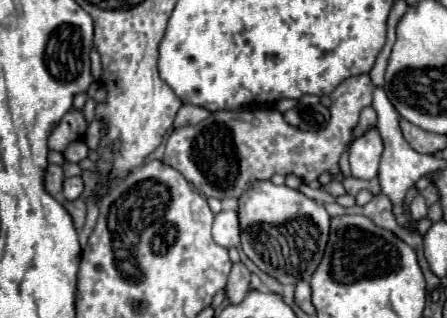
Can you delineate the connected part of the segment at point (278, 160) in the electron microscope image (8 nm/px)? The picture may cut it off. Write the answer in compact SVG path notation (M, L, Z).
M366 75L342 81L332 93L330 121L322 131L300 131L288 125L276 109L216 111L198 125L174 129L166 141L164 161L180 171L206 197L240 197L246 185L266 181L272 175L296 175L302 183L312 183L320 173L340 173L338 161L354 137L358 115L372 103L374 85Z

